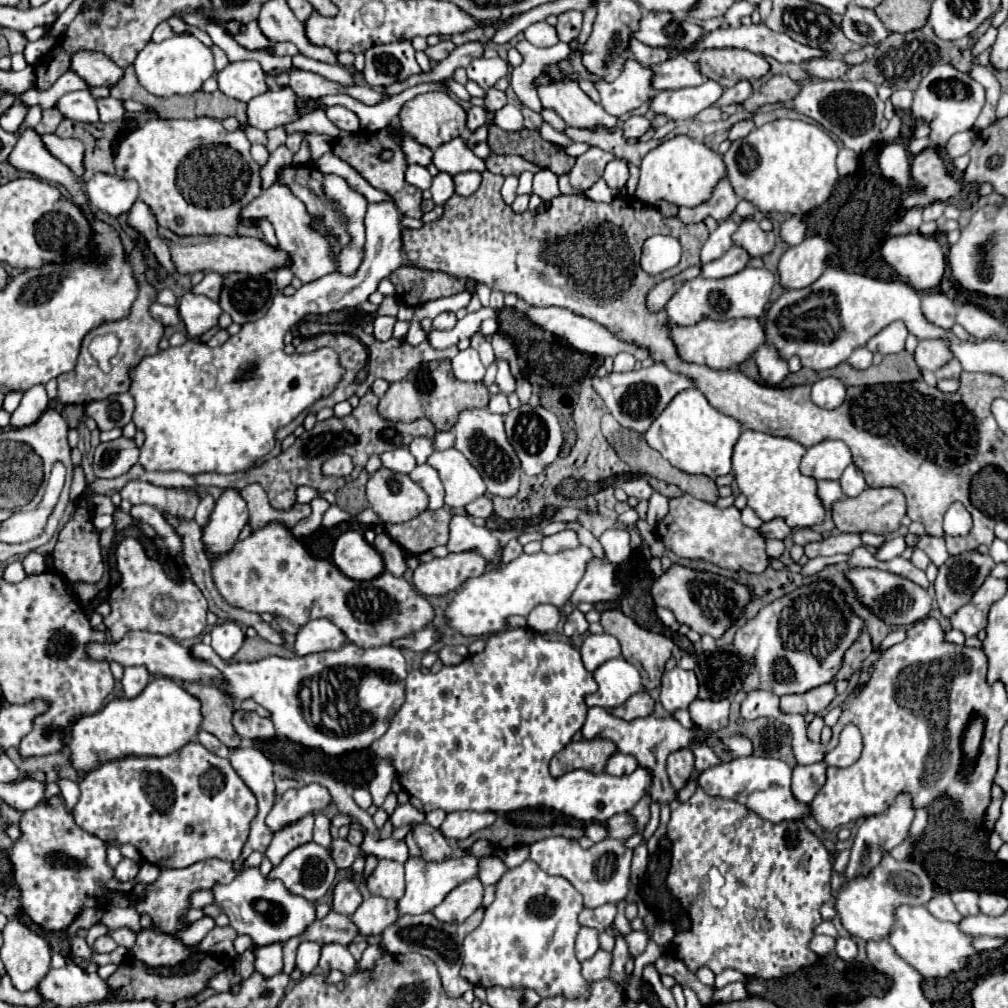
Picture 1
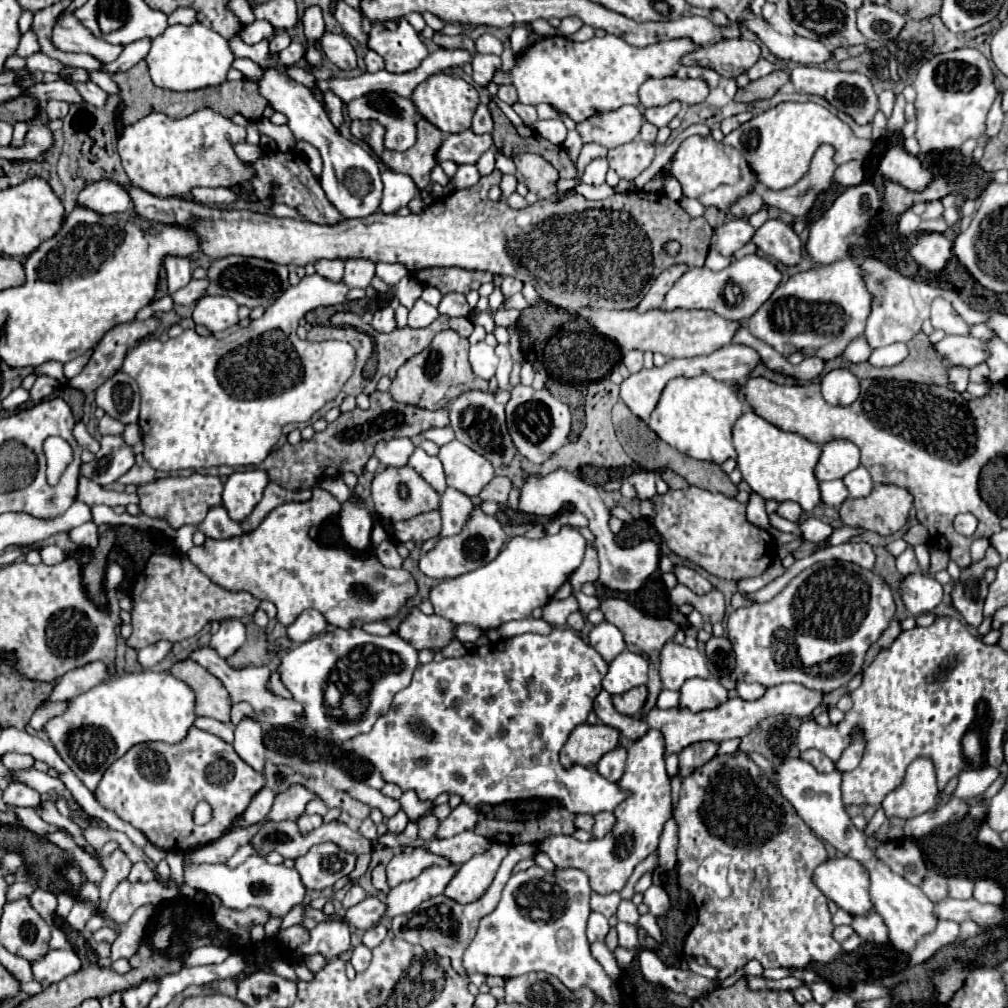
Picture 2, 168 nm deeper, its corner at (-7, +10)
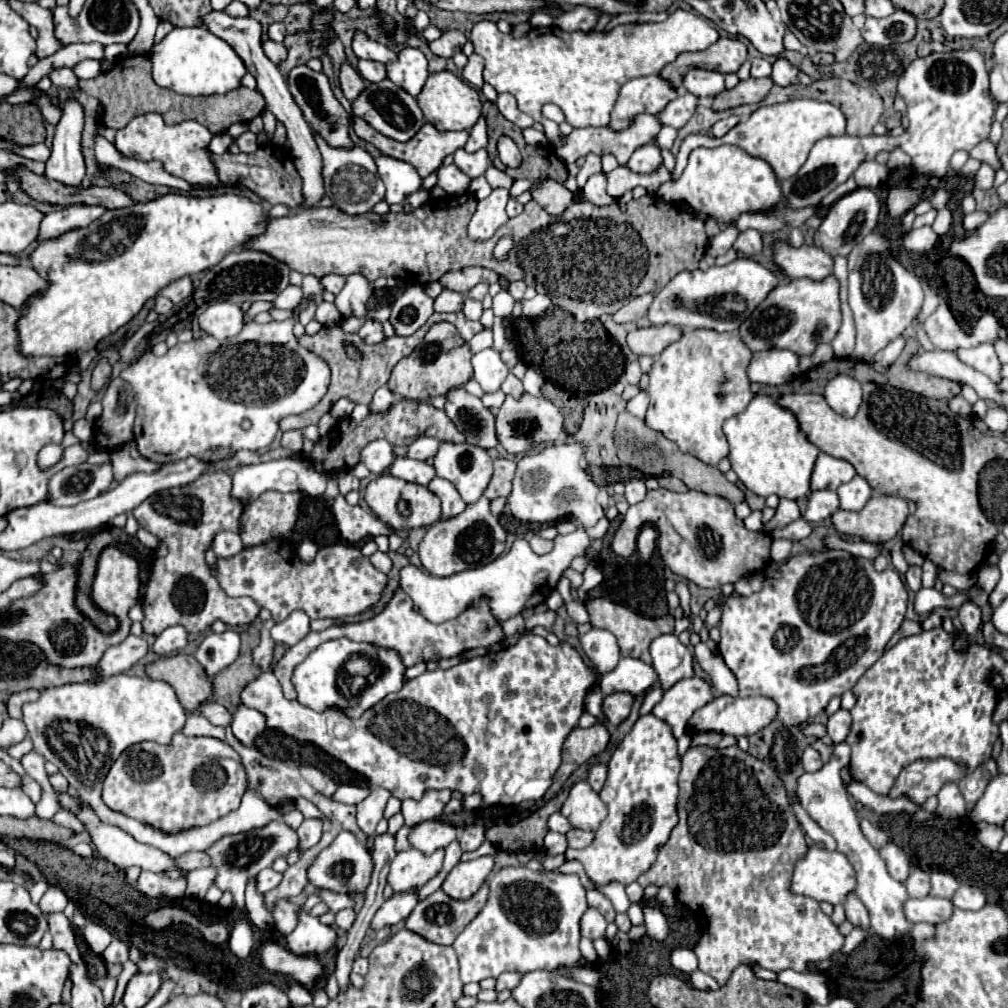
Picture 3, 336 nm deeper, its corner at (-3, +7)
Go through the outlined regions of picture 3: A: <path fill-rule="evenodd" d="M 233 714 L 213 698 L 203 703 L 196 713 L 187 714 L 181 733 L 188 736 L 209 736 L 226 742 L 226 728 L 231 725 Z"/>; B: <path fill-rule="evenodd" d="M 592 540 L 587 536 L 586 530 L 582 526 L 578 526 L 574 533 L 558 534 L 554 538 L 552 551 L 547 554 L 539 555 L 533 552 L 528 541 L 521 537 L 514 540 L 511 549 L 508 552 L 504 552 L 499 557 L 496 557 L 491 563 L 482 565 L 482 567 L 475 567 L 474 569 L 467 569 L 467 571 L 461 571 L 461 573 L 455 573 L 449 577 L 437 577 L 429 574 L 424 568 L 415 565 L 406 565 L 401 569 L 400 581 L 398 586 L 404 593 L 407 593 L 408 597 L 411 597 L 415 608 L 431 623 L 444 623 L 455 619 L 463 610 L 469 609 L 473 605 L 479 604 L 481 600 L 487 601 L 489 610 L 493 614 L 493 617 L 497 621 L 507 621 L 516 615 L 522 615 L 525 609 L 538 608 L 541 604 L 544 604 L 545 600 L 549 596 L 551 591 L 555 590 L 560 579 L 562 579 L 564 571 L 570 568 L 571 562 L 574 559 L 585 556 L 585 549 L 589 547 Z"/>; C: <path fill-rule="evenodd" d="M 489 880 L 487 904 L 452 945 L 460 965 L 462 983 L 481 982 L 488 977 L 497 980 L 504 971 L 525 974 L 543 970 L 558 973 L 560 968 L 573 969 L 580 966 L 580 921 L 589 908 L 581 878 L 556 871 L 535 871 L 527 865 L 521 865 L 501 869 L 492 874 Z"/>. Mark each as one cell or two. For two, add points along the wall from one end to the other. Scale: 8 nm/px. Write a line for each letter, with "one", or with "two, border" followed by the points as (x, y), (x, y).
A: two, border (196, 713), (199, 712), (213, 724), (225, 728)
B: one
C: one

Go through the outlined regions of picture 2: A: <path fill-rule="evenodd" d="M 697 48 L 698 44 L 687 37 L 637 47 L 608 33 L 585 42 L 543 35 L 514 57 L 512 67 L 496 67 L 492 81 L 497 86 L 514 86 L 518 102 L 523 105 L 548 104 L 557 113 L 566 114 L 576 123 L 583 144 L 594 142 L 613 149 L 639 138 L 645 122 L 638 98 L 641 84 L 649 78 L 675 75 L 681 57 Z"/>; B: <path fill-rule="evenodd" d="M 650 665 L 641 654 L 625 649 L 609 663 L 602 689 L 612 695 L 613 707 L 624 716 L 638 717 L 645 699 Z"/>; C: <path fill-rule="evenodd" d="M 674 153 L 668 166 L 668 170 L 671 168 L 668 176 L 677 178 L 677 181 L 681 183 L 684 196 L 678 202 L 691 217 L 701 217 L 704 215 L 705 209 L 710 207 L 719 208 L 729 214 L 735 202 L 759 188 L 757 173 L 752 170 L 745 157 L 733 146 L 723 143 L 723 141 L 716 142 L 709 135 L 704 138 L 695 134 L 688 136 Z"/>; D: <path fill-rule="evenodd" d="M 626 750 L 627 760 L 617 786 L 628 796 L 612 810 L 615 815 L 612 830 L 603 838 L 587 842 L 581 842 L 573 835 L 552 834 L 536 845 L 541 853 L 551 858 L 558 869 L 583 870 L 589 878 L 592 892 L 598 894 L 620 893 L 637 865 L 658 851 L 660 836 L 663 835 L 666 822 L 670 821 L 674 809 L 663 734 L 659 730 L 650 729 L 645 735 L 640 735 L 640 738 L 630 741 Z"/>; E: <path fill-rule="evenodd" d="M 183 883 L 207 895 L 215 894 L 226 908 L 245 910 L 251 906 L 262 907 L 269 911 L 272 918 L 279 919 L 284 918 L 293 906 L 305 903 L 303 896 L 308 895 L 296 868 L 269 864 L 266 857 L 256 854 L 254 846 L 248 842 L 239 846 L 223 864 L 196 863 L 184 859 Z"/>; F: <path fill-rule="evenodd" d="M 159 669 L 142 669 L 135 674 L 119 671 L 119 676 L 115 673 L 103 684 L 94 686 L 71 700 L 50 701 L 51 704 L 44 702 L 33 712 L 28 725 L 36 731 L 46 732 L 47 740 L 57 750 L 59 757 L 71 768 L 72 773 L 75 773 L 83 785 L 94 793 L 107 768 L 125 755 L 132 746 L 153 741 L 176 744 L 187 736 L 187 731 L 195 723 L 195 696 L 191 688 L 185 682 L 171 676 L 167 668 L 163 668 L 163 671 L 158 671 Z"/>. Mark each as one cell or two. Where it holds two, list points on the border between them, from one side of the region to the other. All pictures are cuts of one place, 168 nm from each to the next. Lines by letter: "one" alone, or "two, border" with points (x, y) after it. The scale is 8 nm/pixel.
A: two, border (639, 105), (622, 105), (613, 111), (598, 113), (576, 124)
B: two, border (645, 685), (637, 685), (625, 693), (612, 695)
C: two, border (684, 195), (694, 197), (704, 209)
D: one
E: two, border (255, 853), (249, 855), (234, 868), (224, 865)
F: two, border (67, 701), (66, 708), (60, 714), (53, 715), (43, 724), (43, 731)

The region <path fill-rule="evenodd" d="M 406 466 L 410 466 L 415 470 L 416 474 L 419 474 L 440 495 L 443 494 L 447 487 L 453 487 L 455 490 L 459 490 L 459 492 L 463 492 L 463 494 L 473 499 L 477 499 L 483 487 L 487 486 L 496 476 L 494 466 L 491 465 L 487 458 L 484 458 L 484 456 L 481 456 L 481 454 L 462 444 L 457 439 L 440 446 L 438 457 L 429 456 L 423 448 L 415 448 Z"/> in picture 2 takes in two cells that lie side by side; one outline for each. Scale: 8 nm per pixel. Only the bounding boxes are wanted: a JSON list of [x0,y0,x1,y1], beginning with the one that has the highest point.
[[438,439,496,499],[406,447,447,495]]

